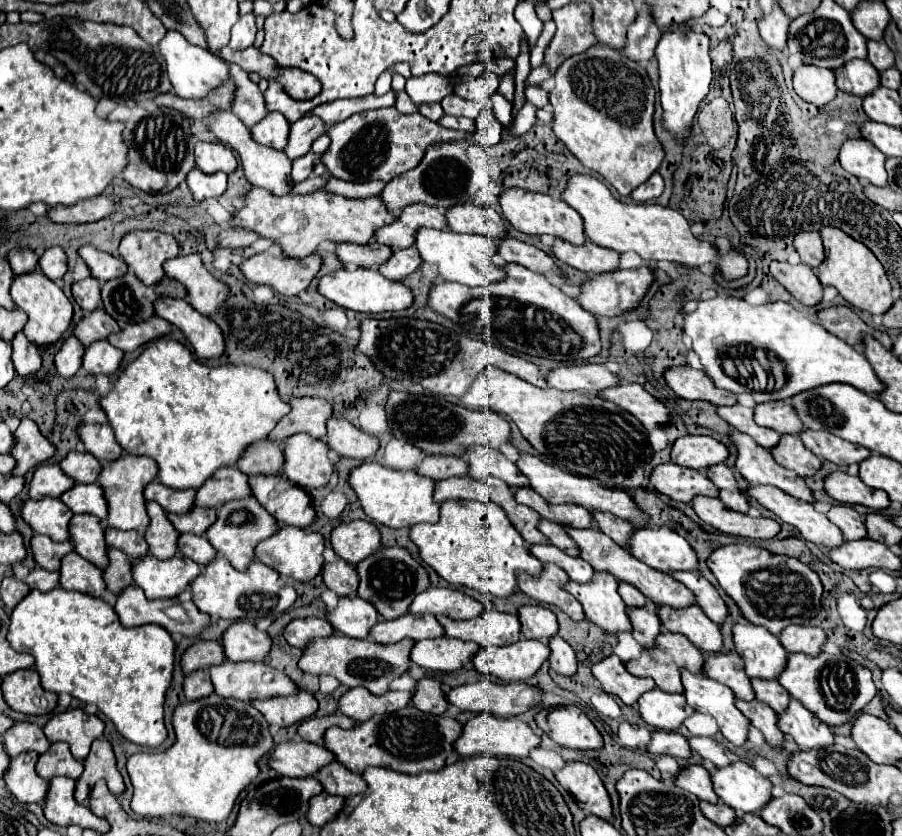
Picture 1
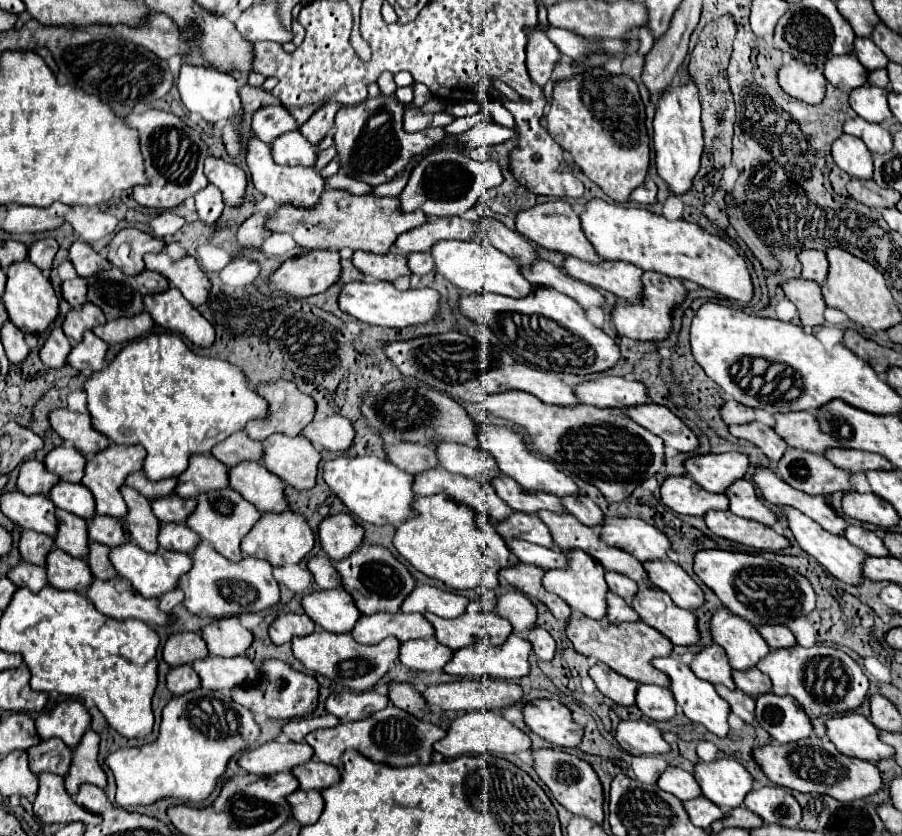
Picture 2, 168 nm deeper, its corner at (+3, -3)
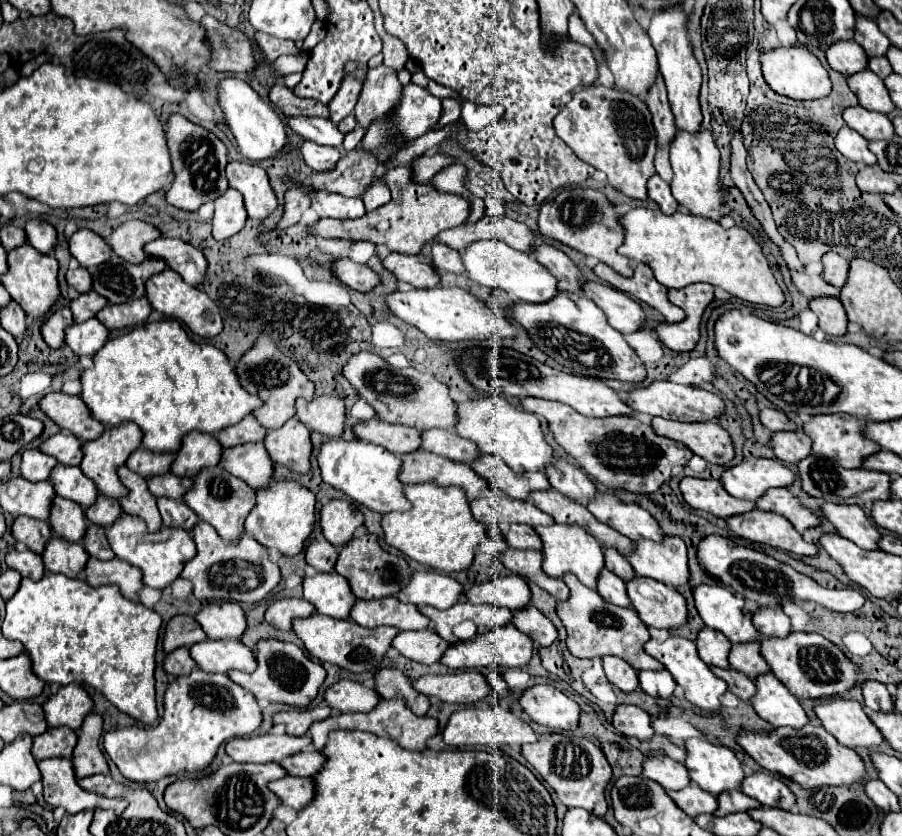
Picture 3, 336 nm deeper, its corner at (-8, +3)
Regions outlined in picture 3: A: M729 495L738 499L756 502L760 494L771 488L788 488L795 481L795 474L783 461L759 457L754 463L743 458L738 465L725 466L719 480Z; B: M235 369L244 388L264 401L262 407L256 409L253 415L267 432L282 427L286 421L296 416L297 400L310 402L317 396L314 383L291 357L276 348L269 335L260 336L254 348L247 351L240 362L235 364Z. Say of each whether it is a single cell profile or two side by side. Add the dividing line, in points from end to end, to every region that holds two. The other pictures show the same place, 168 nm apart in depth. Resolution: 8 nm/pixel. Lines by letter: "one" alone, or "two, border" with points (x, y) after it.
A: one
B: one

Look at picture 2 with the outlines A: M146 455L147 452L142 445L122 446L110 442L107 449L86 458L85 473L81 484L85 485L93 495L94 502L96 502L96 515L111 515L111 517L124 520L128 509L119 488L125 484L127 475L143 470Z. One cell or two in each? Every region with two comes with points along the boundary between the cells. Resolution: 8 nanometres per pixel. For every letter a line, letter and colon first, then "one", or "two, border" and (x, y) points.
A: one

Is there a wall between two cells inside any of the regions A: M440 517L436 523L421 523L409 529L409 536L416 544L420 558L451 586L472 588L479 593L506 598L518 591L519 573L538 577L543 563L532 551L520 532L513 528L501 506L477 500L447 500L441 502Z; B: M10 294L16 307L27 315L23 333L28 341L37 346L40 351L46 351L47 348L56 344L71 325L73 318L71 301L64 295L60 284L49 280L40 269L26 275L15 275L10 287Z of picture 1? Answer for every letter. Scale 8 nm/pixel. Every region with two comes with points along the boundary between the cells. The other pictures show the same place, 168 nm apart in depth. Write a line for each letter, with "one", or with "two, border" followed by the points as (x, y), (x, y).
A: one
B: one

